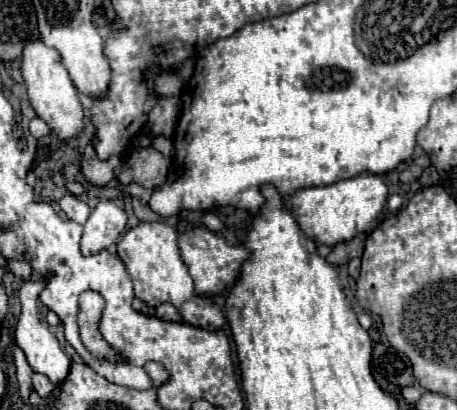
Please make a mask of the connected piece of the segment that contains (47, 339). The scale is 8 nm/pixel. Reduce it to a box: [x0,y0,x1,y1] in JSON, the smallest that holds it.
[16,280,70,386]

